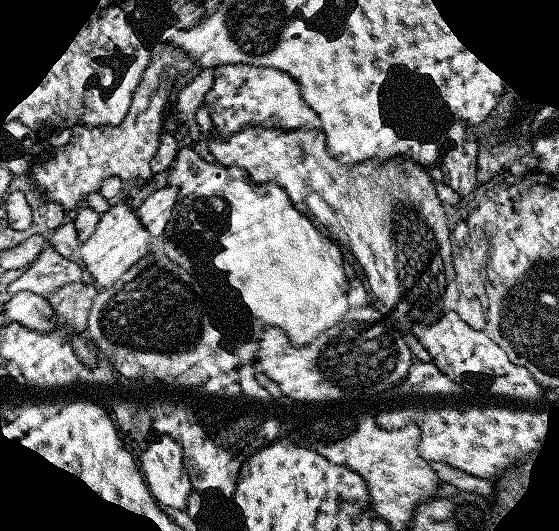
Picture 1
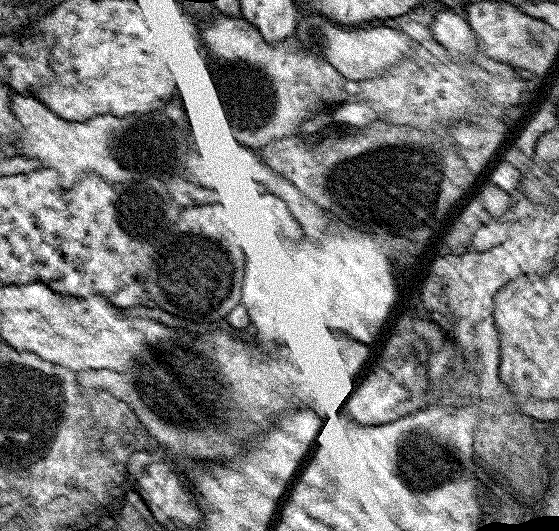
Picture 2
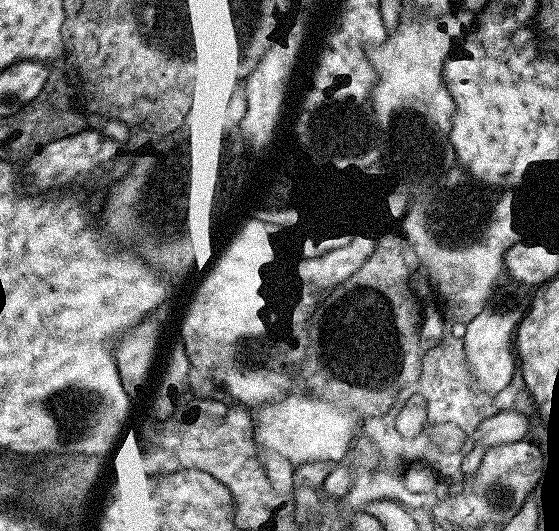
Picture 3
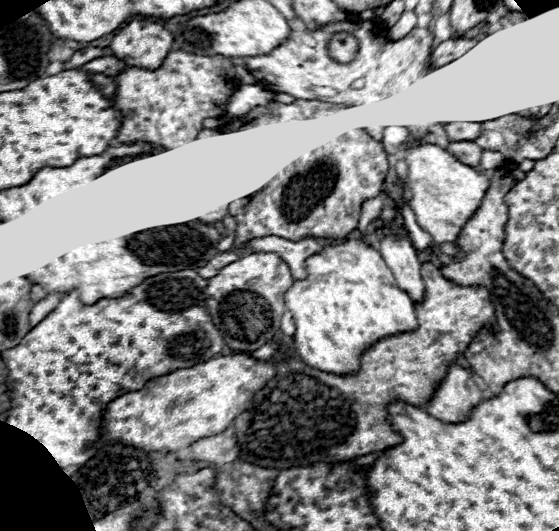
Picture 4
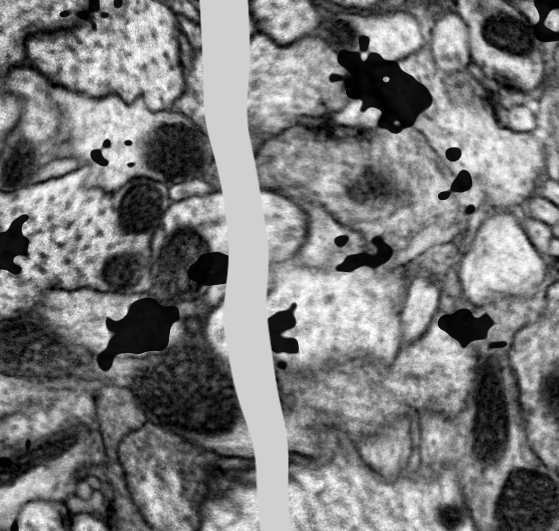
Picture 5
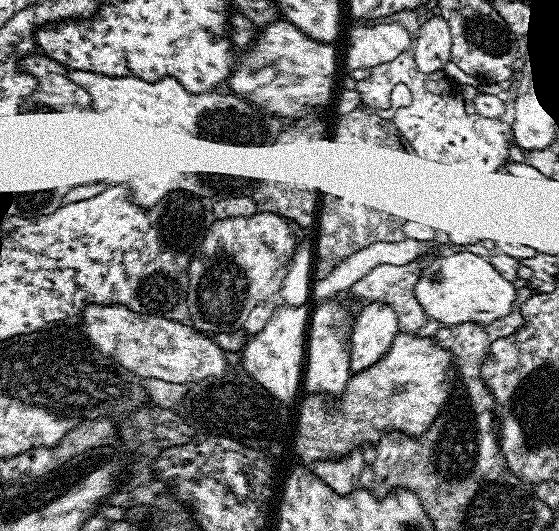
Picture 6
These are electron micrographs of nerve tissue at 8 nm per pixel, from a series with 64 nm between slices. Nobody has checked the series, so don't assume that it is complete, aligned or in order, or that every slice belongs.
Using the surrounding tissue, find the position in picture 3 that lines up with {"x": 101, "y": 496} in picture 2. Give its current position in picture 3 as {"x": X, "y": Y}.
{"x": 91, "y": 91}

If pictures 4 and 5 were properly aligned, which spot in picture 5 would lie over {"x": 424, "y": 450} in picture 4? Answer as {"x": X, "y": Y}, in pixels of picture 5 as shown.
{"x": 330, "y": 473}

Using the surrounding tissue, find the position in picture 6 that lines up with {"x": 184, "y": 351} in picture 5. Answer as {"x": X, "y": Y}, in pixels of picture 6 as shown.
{"x": 226, "y": 377}

